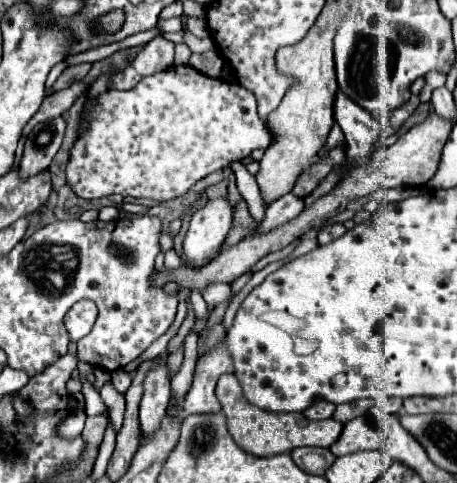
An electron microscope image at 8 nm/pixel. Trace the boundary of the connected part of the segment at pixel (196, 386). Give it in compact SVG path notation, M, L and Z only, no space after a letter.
M221 342L213 354L205 354L197 366L193 384L185 396L183 410L185 414L217 414L221 410L217 396L215 396L215 384L221 374L227 374L233 370L233 360L229 356L229 350L225 342Z

